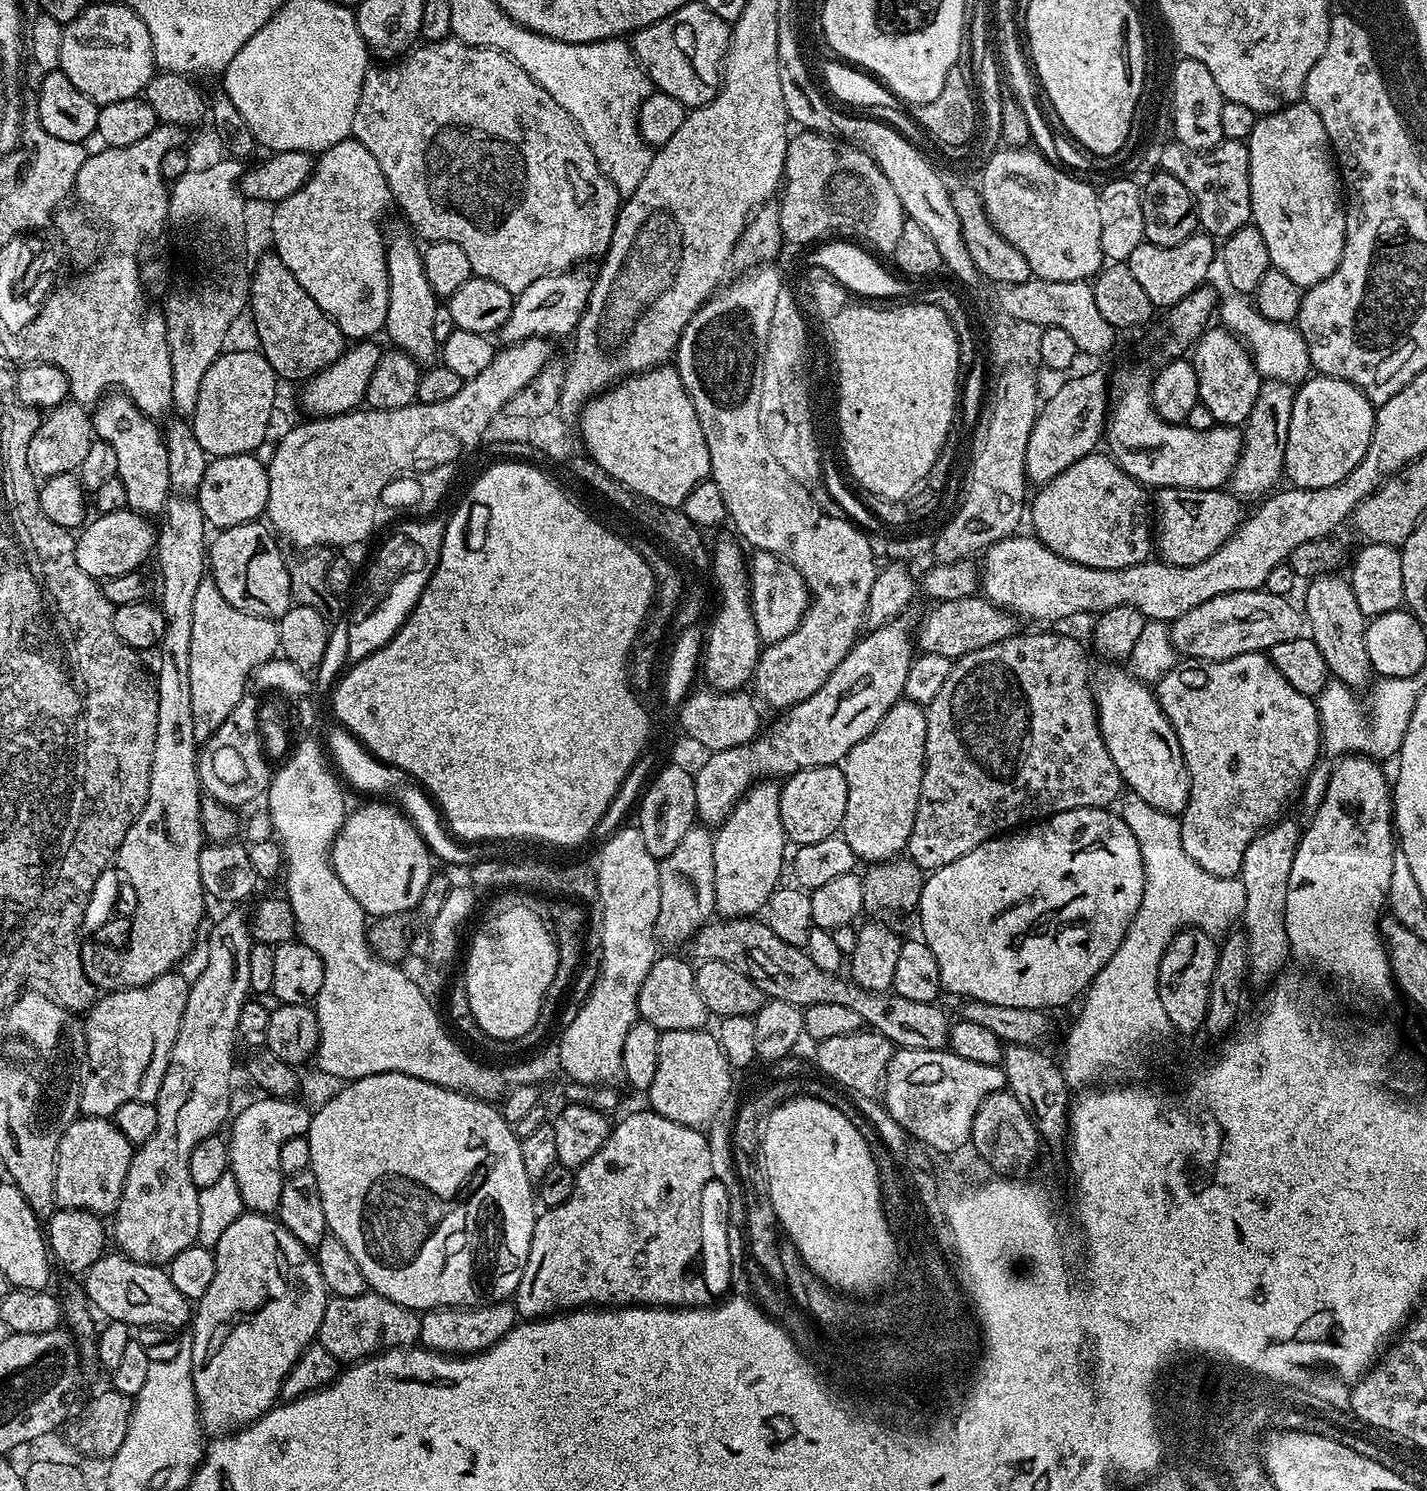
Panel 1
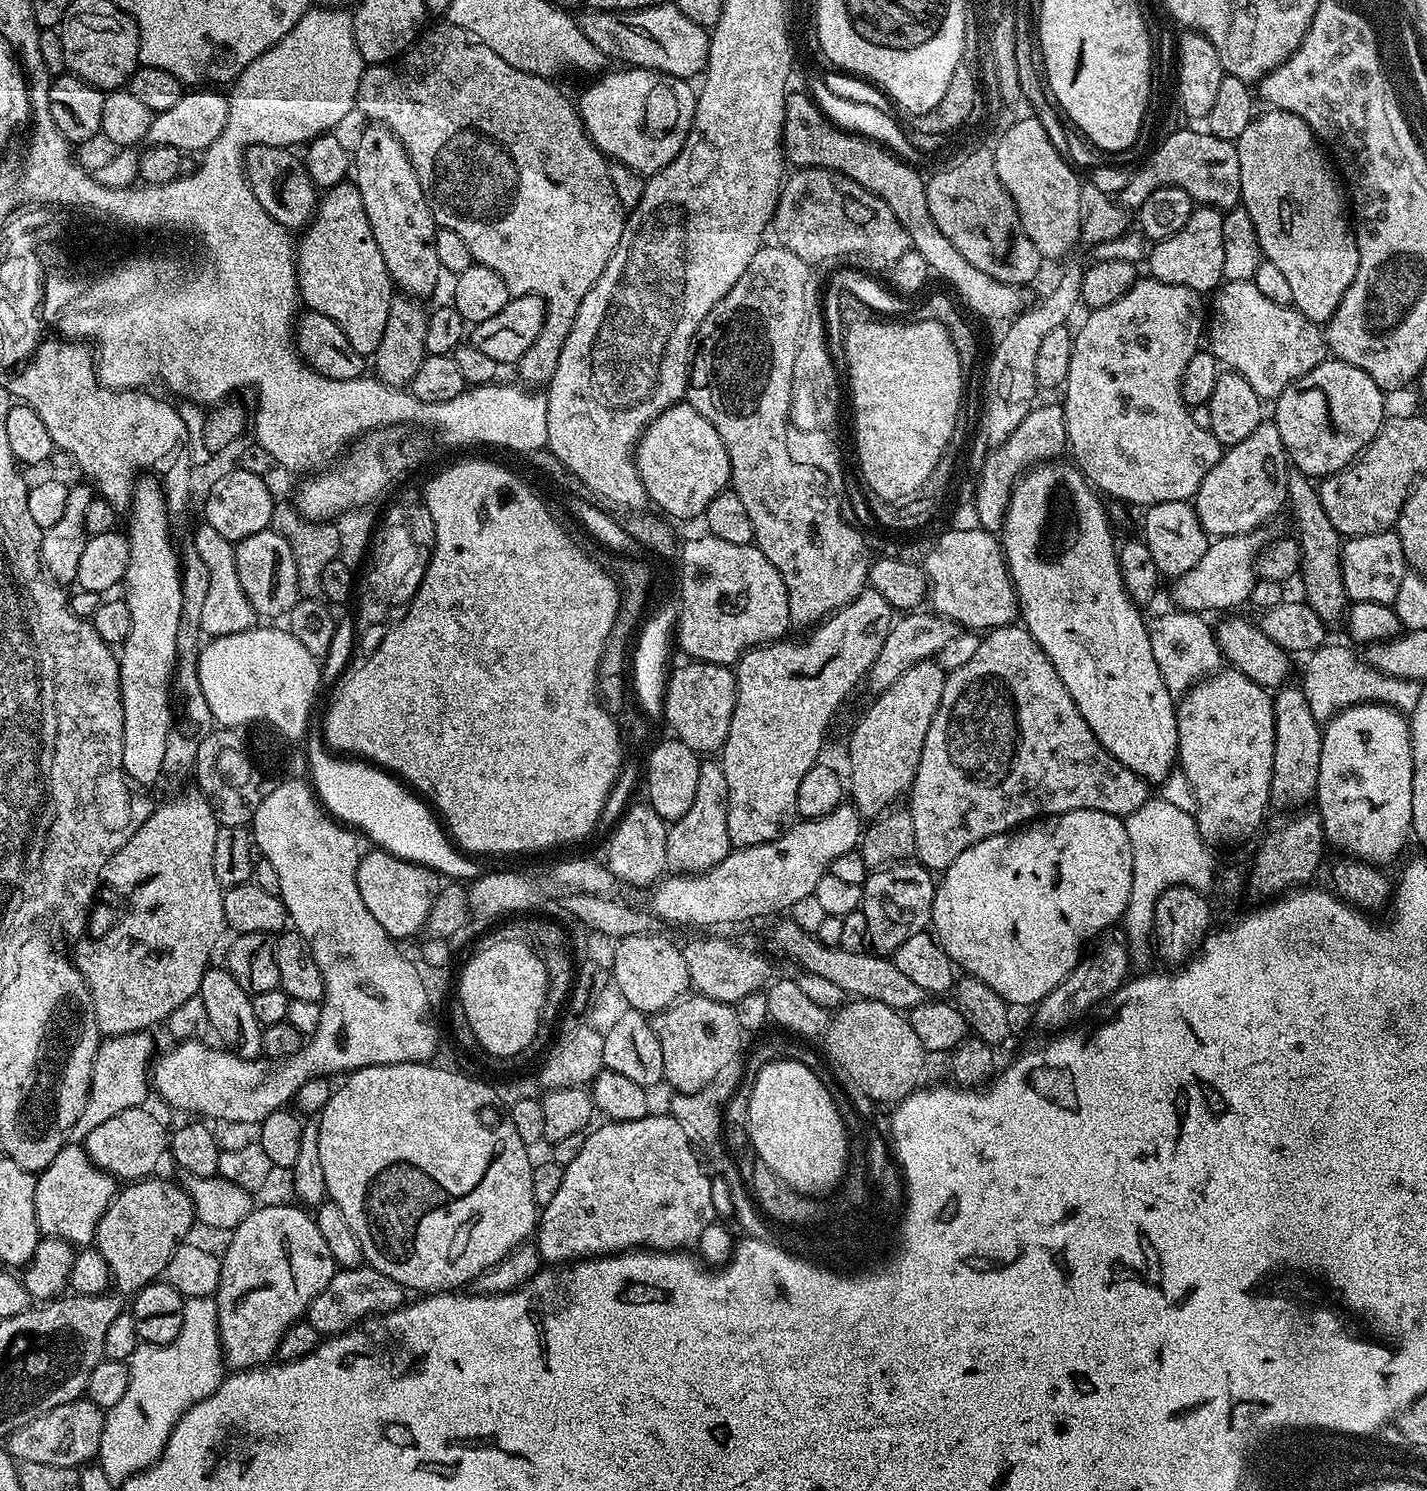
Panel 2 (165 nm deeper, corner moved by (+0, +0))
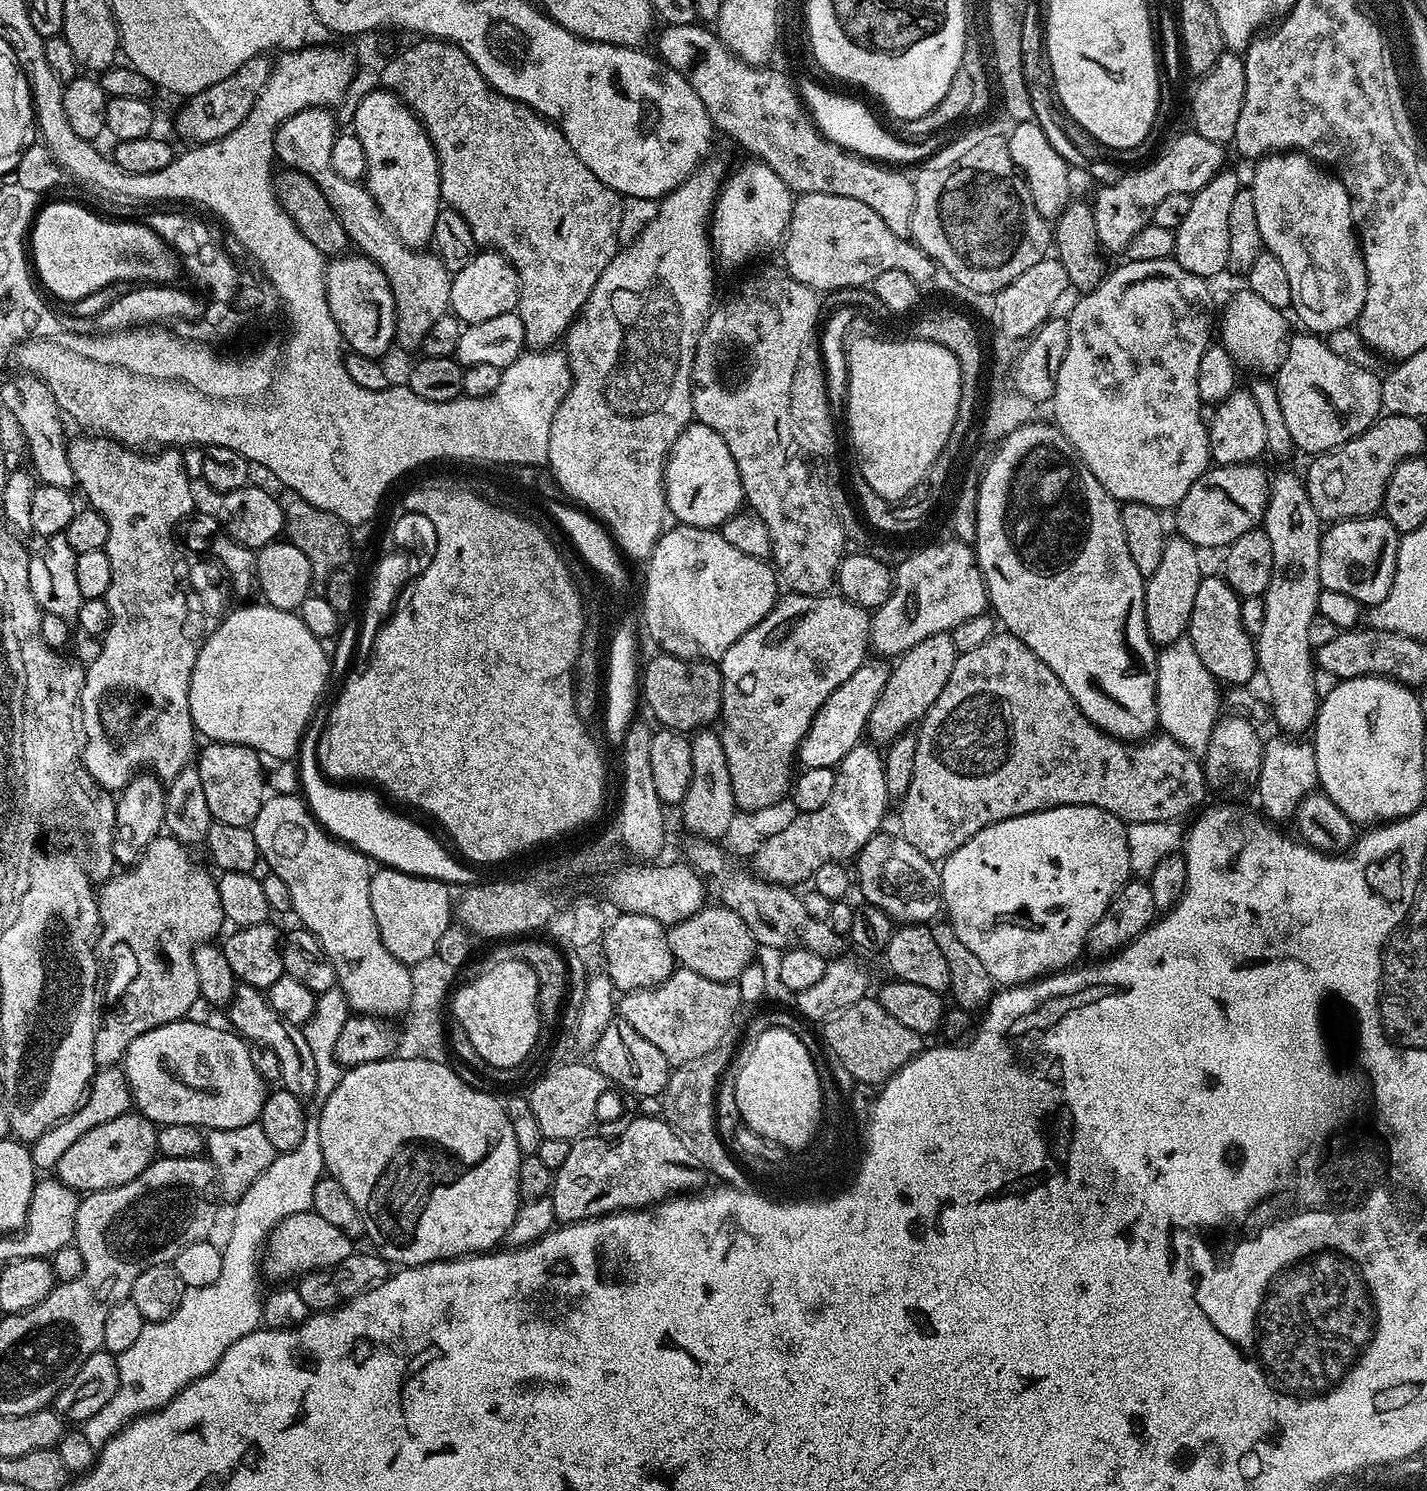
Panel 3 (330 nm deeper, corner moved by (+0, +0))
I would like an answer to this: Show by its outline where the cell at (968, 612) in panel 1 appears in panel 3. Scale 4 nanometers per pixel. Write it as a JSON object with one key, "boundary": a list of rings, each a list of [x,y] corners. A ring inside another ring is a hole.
{"boundary":[[[869,658],[864,661],[830,698],[814,714],[810,730],[802,738],[798,760],[804,768],[836,768],[854,750],[854,746],[862,743],[866,736],[870,710],[874,710],[874,702],[882,698],[882,690],[888,681],[889,665],[880,658]]]}

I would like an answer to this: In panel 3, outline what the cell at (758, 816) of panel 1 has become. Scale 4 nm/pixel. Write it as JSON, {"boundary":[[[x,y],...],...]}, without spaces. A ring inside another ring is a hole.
{"boundary":[[[789,591],[787,595],[781,595],[770,614],[766,614],[758,626],[746,630],[718,661],[724,720],[724,728],[719,729],[720,741],[726,750],[726,766],[730,766],[734,802],[741,813],[764,812],[789,795],[794,779],[792,763],[797,763],[800,743],[810,730],[814,714],[870,656],[872,618],[869,609],[839,594],[807,596]]]}

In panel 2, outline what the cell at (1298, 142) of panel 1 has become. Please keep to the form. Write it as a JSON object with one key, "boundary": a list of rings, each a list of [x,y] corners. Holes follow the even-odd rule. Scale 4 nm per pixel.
{"boundary":[[[1283,108],[1264,111],[1268,112],[1261,111],[1234,141],[1238,162],[1242,166],[1242,206],[1254,221],[1263,259],[1274,262],[1274,266],[1278,266],[1289,280],[1290,291],[1294,293],[1292,304],[1303,316],[1324,326],[1340,305],[1350,282],[1354,282],[1354,274],[1358,274],[1360,255],[1356,233],[1350,223],[1350,212],[1342,195],[1341,181],[1311,126],[1298,114],[1285,112]]]}

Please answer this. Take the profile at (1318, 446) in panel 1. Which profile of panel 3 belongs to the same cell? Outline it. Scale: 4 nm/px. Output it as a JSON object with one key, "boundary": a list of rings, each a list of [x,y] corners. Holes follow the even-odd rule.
{"boundary":[[[1303,335],[1289,339],[1274,383],[1293,445],[1307,454],[1333,452],[1362,434],[1381,415],[1381,377],[1334,354],[1319,335]]]}

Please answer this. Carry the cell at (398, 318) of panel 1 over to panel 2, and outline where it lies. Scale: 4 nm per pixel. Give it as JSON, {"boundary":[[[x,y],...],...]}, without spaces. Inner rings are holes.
{"boundary":[[[368,126],[356,144],[356,152],[354,148],[354,176],[355,172],[355,186],[362,194],[374,242],[382,250],[382,262],[386,262],[393,285],[408,298],[430,295],[442,277],[438,250],[434,250],[436,220],[396,135],[387,128]]]}

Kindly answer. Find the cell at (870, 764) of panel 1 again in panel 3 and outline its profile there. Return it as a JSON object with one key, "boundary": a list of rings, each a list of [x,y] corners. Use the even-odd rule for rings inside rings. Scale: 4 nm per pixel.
{"boundary":[[[951,632],[930,634],[930,638],[922,638],[918,646],[910,646],[910,650],[901,654],[891,665],[882,698],[878,698],[874,710],[870,710],[867,735],[876,742],[891,742],[897,740],[901,732],[919,725],[928,708],[934,706],[934,698],[942,694],[942,686],[950,682],[950,670],[954,670],[957,655]]]}

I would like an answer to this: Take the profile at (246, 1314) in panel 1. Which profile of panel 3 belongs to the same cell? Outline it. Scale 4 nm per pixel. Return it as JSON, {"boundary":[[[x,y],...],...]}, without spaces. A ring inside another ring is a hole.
{"boundary":[[[311,1210],[290,1214],[278,1222],[269,1233],[262,1249],[262,1272],[268,1276],[293,1276],[299,1278],[306,1272],[315,1272],[317,1268],[333,1268],[354,1251],[353,1237],[342,1234],[338,1226],[326,1222],[317,1212]]]}

